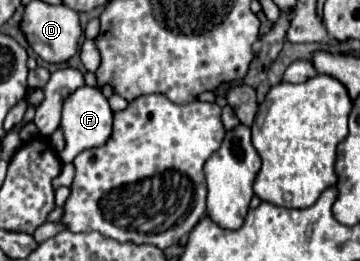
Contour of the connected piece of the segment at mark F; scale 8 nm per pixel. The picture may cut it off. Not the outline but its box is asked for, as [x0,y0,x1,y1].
[59,86,113,164]

